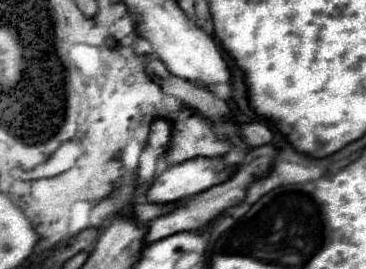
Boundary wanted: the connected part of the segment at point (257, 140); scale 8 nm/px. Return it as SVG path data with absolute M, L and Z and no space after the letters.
M249 122L249 124L239 124L239 134L241 138L251 146L263 146L263 144L269 144L271 138L273 138L273 132L269 130L267 124L263 122Z

